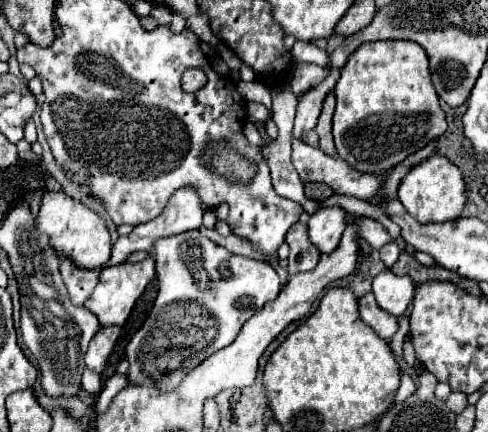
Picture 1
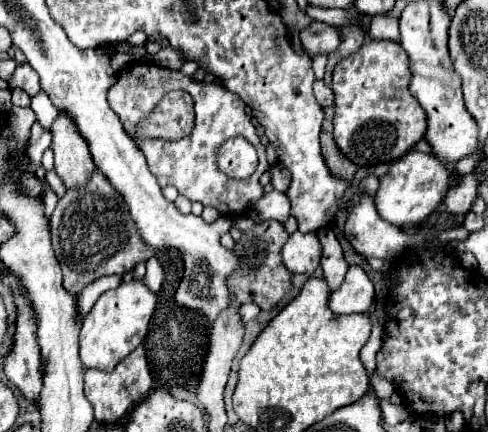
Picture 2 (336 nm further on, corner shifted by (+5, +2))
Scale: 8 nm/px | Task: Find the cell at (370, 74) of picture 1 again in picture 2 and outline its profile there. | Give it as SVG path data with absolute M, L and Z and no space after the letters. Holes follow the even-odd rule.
M366 40L334 68L331 88L336 94L334 140L356 166L376 166L398 160L426 134L426 112L408 90L408 56L398 42Z

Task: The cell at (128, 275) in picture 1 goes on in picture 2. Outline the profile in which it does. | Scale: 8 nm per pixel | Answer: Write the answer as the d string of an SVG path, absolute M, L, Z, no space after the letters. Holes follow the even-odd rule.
M128 280L104 292L80 328L80 360L84 368L112 372L116 364L138 348L148 332L148 322L156 308L156 296L140 280Z

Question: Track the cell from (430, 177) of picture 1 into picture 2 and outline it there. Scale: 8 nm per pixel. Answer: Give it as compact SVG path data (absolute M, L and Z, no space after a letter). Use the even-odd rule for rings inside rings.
M410 150L408 154L398 158L384 176L380 176L380 188L374 196L376 210L384 220L388 220L394 226L404 226L408 222L414 224L424 222L442 204L444 190L448 188L448 180L450 180L450 172L440 160L436 160L432 154Z

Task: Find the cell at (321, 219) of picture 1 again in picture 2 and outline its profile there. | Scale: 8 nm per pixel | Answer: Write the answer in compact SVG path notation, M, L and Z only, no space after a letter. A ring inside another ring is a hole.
M294 232L280 256L282 256L282 264L288 268L288 272L292 274L314 274L314 270L320 266L320 242L316 238L316 234L302 234L302 232Z

